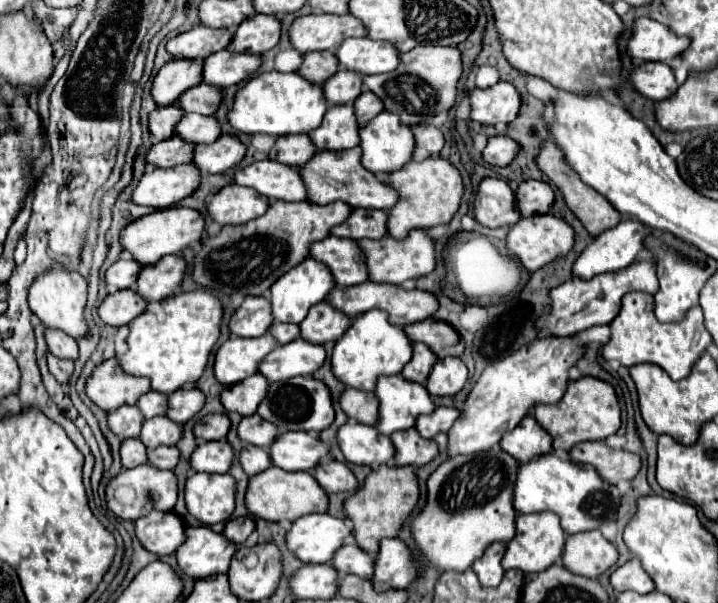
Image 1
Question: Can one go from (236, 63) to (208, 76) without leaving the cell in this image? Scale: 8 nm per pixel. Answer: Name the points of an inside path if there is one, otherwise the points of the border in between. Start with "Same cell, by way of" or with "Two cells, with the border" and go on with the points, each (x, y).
Same cell, by way of (214, 70)

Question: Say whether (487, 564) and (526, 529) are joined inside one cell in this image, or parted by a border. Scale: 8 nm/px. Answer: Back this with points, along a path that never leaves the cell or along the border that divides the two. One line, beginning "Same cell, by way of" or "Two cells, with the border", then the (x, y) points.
Two cells, with the border (506, 543), (506, 552), (501, 562), (502, 567), (506, 571)

